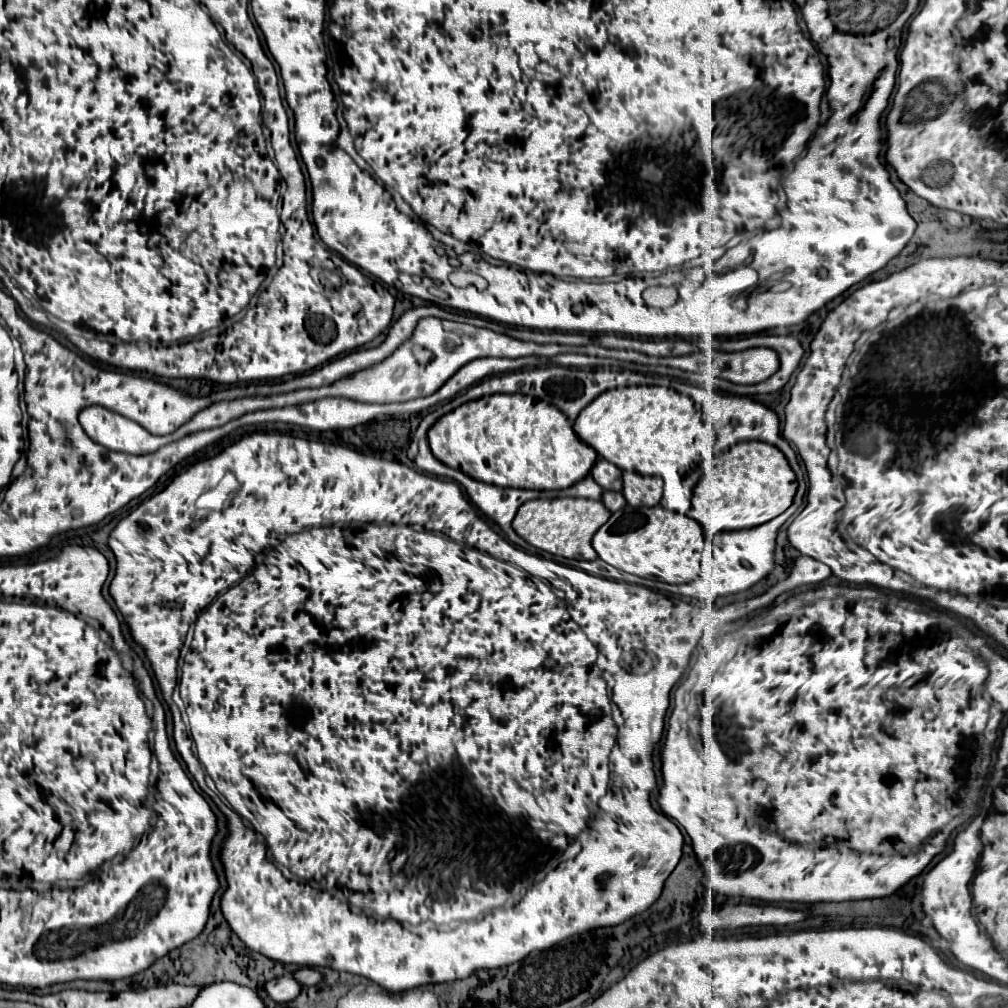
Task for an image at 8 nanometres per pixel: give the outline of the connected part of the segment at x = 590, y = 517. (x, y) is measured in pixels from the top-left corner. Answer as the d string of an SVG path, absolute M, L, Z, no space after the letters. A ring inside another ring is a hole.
M537 498L525 502L515 516L515 532L531 546L555 556L575 560L595 560L597 552L591 546L593 534L609 520L611 512L599 500L589 498Z

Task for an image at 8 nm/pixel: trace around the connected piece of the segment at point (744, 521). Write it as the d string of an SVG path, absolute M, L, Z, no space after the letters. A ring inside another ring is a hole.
M739 442L739 444L731 446L727 452L705 460L703 476L697 482L697 486L693 488L691 510L687 512L687 516L691 516L693 520L697 520L703 526L707 540L713 540L713 536L717 532L753 528L753 526L765 524L765 522L773 520L775 516L783 514L793 502L795 490L797 490L795 474L791 470L787 458L781 454L781 450L777 450L775 446L765 444L765 442Z

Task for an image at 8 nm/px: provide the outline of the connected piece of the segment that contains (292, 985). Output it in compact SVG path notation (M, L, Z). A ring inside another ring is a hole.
M287 974L287 976L281 976L281 978L273 978L273 980L267 982L263 988L265 988L267 996L269 996L271 1000L279 1002L279 1004L293 1000L293 998L299 994L299 990L301 990L301 986L299 986L289 974Z

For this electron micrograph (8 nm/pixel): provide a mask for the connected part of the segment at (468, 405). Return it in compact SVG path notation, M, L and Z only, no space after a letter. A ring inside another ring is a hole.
M493 394L465 402L435 422L427 440L439 462L503 488L563 490L583 480L597 460L597 452L575 434L561 410L525 394Z

